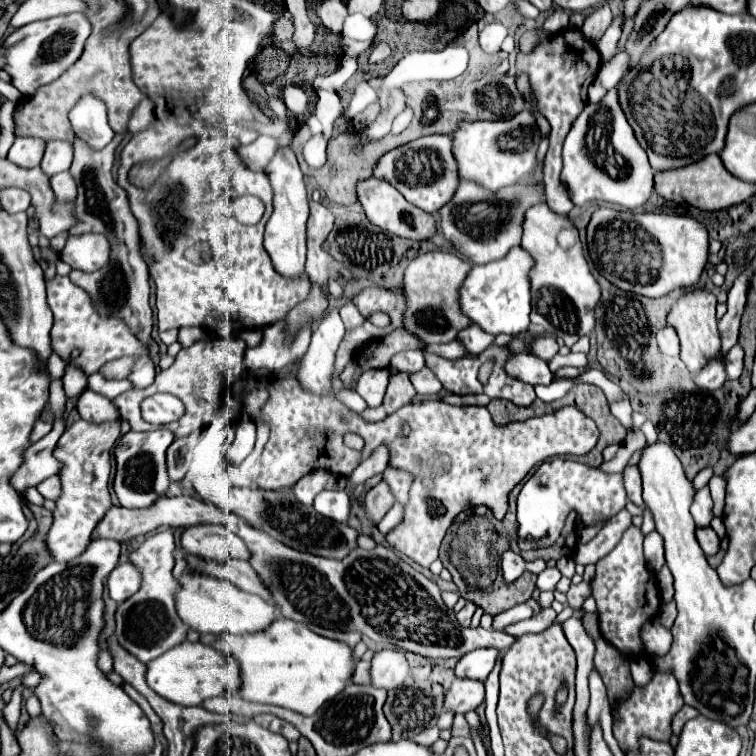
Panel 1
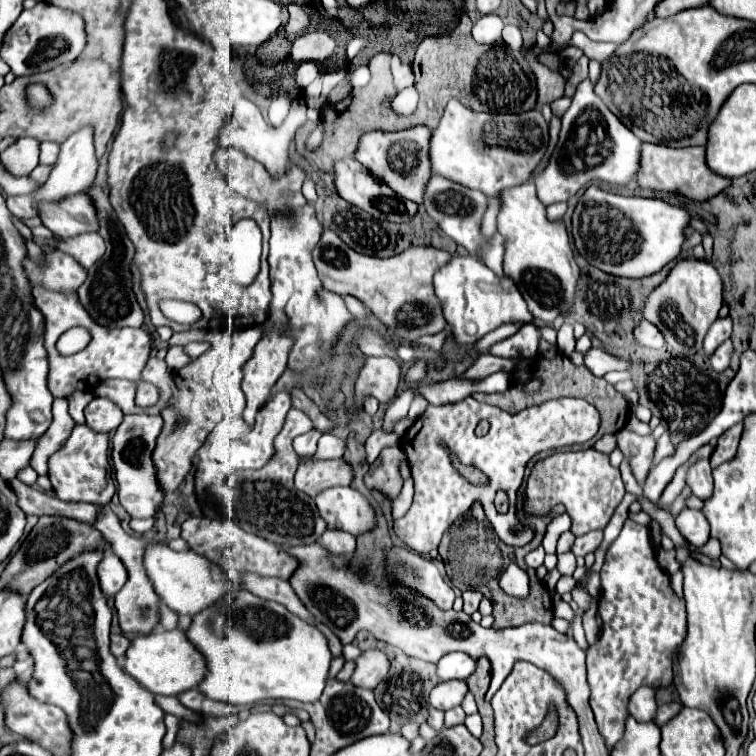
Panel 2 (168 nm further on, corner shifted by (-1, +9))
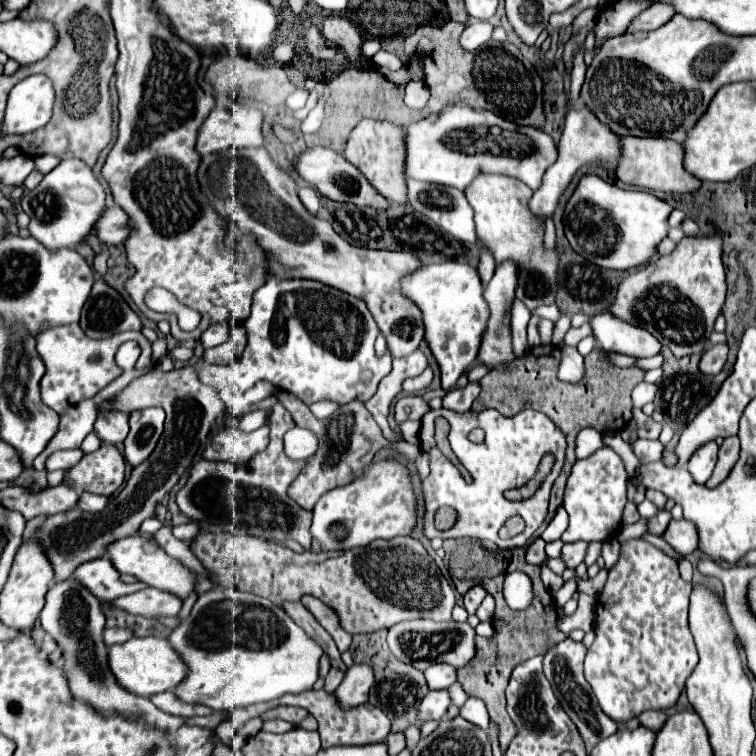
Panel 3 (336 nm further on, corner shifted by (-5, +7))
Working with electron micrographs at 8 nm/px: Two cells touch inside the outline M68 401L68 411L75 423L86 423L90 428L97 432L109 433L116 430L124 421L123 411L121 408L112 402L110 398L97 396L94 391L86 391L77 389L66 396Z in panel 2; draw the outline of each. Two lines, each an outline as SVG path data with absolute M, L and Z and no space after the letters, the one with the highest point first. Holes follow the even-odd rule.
M77 389L74 392L71 392L69 396L66 396L69 415L75 420L75 423L86 423L84 409L94 396L96 396L96 394L93 390L86 391L82 389Z
M94 396L84 409L86 425L97 432L109 433L124 421L123 411L110 398Z

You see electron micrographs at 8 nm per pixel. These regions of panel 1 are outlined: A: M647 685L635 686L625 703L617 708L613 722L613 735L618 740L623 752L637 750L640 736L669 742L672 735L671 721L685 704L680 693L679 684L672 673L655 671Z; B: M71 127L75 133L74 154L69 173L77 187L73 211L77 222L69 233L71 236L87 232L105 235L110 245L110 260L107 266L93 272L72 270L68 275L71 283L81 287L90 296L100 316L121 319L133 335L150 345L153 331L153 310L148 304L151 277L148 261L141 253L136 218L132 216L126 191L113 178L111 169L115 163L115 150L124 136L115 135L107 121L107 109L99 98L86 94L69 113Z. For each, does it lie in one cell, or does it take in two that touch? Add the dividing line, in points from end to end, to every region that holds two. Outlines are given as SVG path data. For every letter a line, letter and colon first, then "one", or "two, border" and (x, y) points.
A: one
B: two, border (115, 135), (108, 144), (96, 150), (88, 146), (78, 136), (75, 136)

